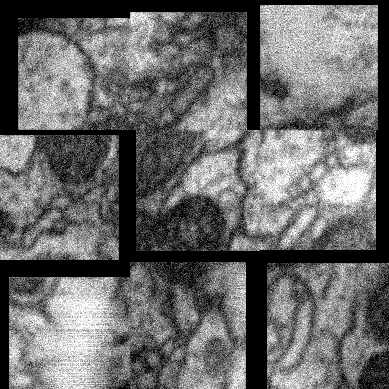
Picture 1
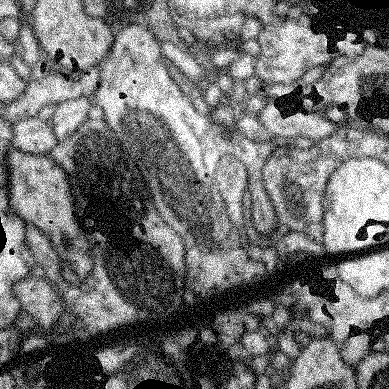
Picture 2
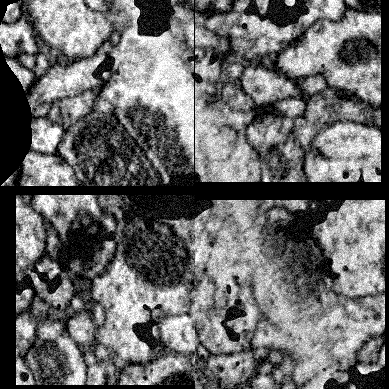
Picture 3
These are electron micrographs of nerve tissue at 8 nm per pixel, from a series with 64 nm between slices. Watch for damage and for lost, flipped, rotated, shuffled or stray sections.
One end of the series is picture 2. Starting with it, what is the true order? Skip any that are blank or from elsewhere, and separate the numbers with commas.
2, 3, 1

